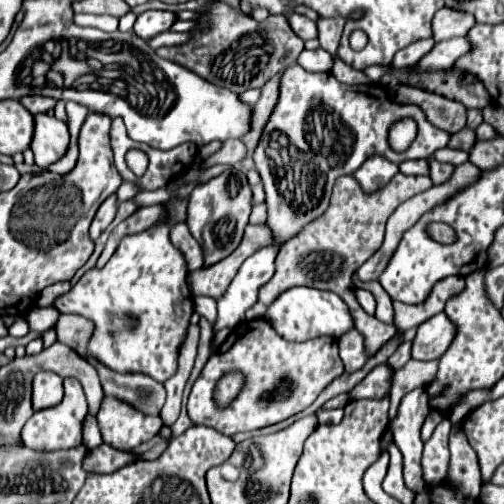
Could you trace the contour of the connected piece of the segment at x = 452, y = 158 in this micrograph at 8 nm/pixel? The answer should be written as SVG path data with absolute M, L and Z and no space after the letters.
M444 147L433 154L433 158L438 159L438 161L451 163L451 165L455 165L455 167L461 165L461 163L465 163L467 157L469 157L469 153L465 153L465 151L457 151L457 149L451 149L451 147Z

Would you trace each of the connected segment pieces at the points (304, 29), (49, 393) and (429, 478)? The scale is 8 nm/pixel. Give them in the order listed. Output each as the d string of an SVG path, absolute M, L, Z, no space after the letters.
M291 13L291 15L287 15L287 19L289 19L289 25L293 27L293 31L295 31L303 41L317 37L317 25L315 25L311 19L307 19L305 15Z
M41 371L33 379L33 409L47 409L63 399L63 379L51 371Z
M445 419L437 425L435 433L424 443L421 465L423 465L423 475L425 475L425 481L429 483L429 487L437 487L447 477L449 433L451 433L451 423L449 423L449 419Z

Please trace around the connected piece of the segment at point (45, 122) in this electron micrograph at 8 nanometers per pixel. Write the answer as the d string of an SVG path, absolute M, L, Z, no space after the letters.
M35 115L35 135L31 151L35 153L35 165L47 169L61 159L69 149L69 129L63 121L51 115Z

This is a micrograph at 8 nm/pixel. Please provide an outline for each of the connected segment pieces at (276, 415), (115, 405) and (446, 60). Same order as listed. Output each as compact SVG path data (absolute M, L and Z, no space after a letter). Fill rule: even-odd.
M265 319L243 321L209 357L203 373L191 389L187 411L195 425L209 425L223 435L253 431L301 413L335 377L343 373L345 367L333 337L315 337L295 343L281 339ZM231 371L243 375L243 389L227 407L219 407L215 401L215 389L219 379Z
M105 397L97 413L103 441L122 451L129 451L157 435L163 421L160 416L143 415L135 407Z
M465 37L447 39L441 43L435 43L433 51L429 51L429 55L421 57L421 61L417 65L419 67L441 67L445 71L445 69L453 67L453 63L467 51L469 51L469 41Z

